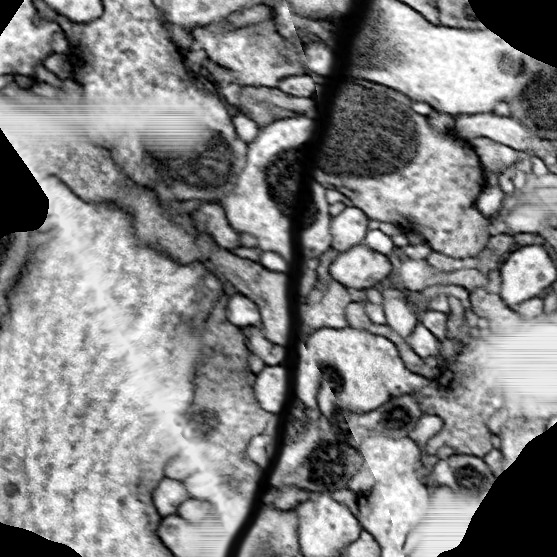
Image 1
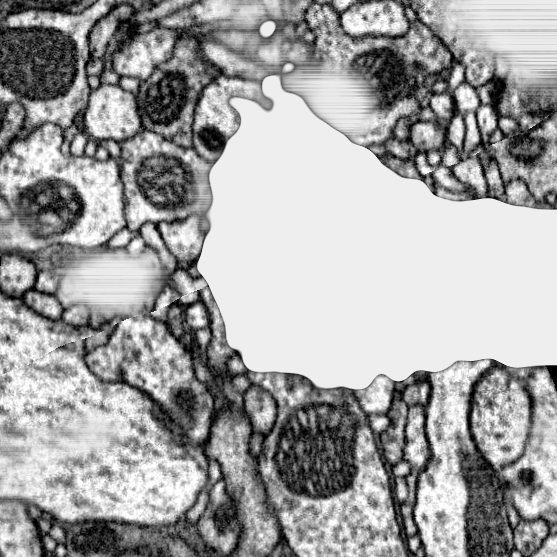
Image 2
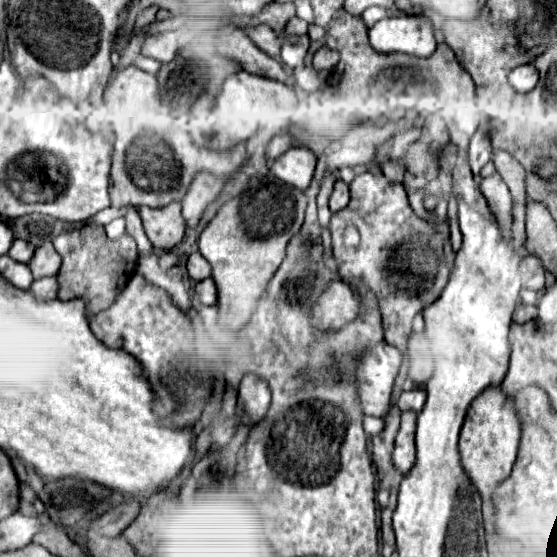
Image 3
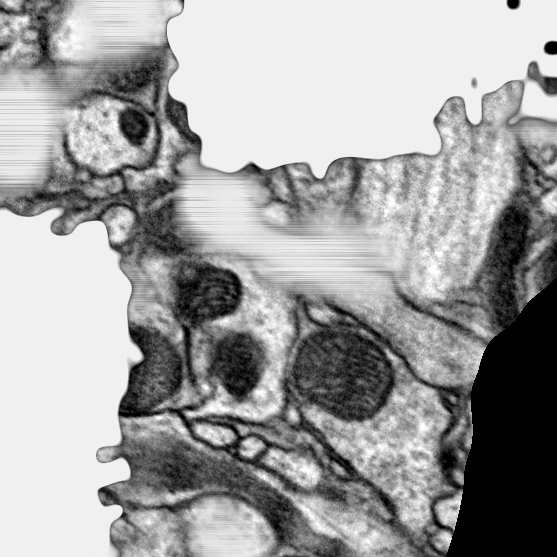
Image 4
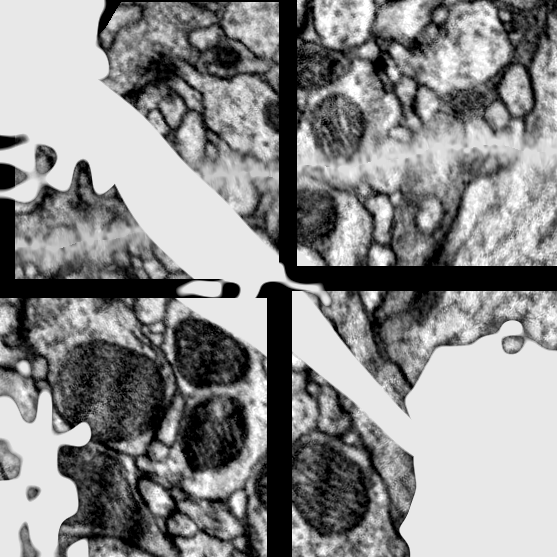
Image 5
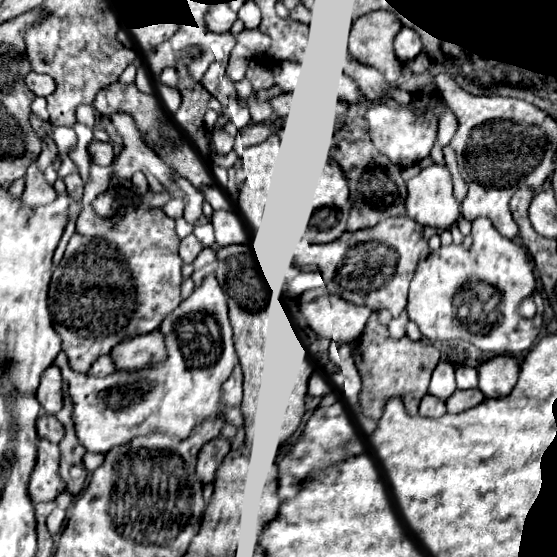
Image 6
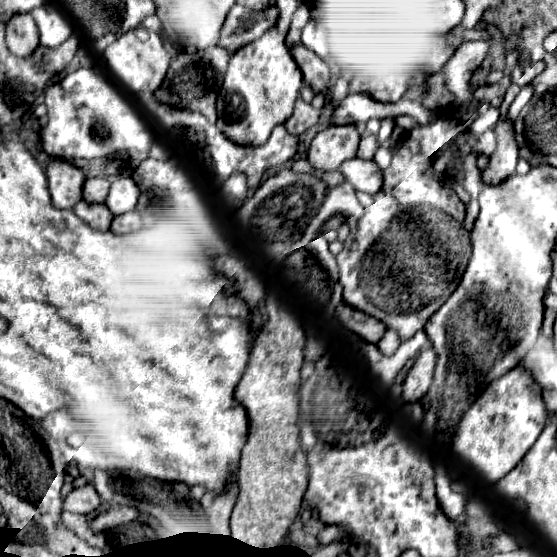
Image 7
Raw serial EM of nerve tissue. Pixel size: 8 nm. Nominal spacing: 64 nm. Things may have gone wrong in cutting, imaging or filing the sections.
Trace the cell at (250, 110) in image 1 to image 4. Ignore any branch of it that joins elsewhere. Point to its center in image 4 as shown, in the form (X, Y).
(278, 432)

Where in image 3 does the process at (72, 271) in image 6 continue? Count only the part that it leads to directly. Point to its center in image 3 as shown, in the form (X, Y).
(400, 257)

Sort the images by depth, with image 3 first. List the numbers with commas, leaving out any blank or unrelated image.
3, 2, 6, 4, 7, 5, 1

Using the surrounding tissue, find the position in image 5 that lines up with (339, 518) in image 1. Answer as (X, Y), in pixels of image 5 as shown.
(328, 18)

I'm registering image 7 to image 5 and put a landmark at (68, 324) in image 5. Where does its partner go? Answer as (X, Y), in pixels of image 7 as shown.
(418, 176)

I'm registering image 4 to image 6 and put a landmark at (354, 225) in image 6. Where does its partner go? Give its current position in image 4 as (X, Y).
(149, 104)

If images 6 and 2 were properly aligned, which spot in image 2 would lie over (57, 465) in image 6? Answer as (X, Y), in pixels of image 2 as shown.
(406, 430)

